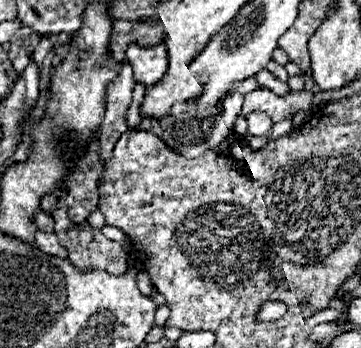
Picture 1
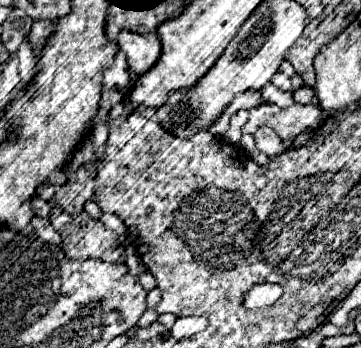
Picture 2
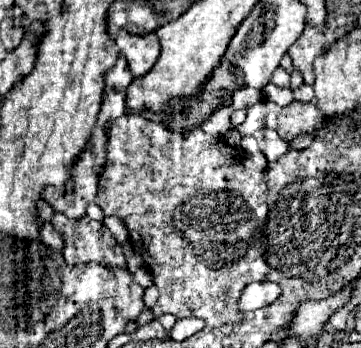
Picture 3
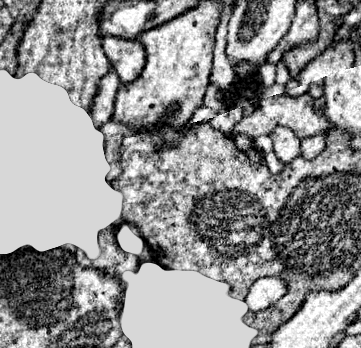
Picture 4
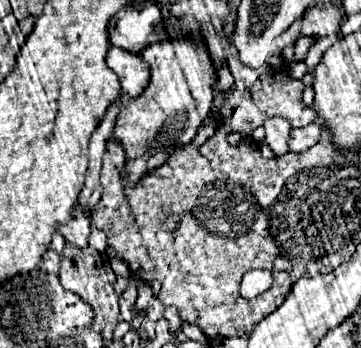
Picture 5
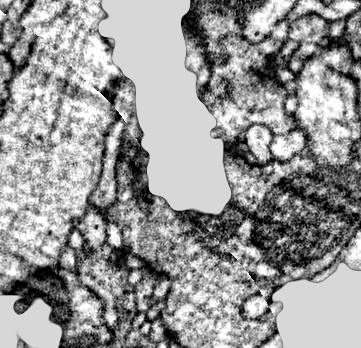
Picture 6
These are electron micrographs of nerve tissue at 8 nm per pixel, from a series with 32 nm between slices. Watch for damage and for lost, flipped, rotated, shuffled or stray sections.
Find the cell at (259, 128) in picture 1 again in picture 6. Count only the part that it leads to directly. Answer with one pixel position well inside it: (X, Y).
(258, 138)

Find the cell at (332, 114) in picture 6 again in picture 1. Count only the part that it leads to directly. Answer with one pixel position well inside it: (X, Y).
(338, 50)

